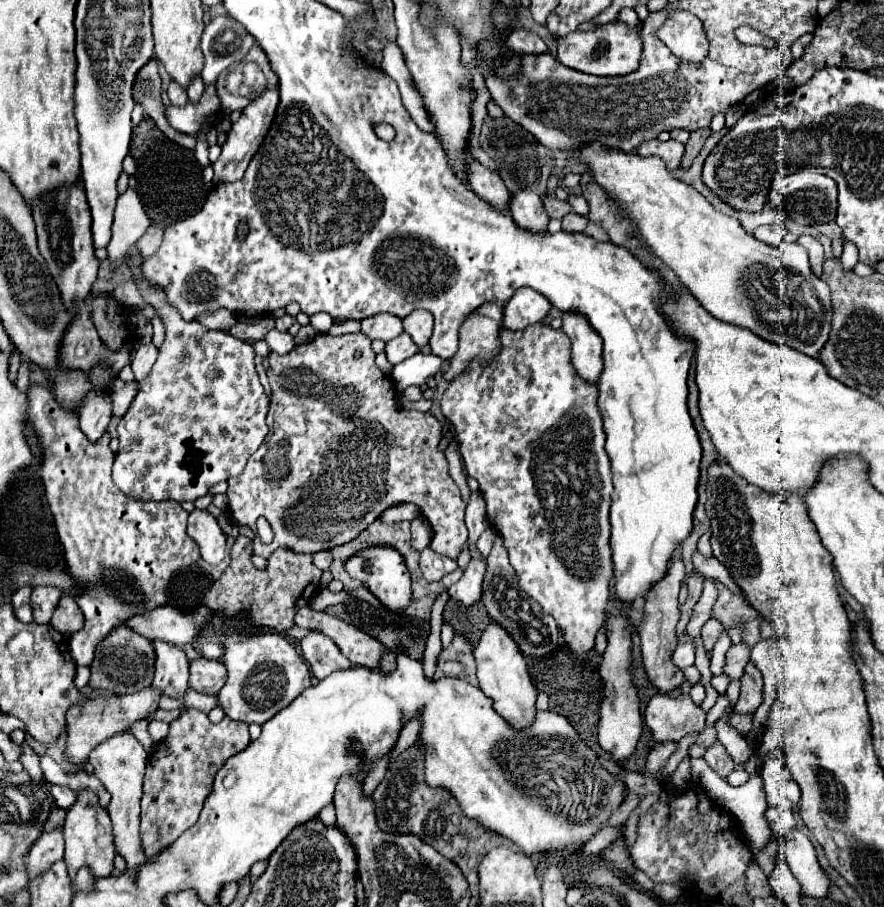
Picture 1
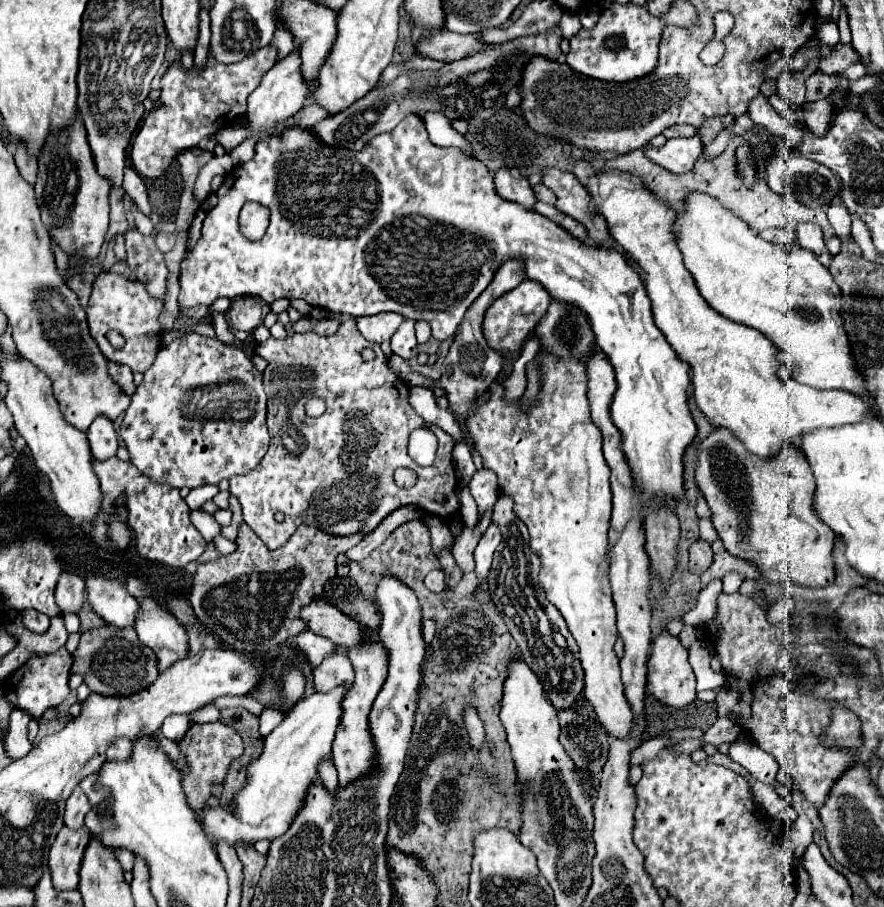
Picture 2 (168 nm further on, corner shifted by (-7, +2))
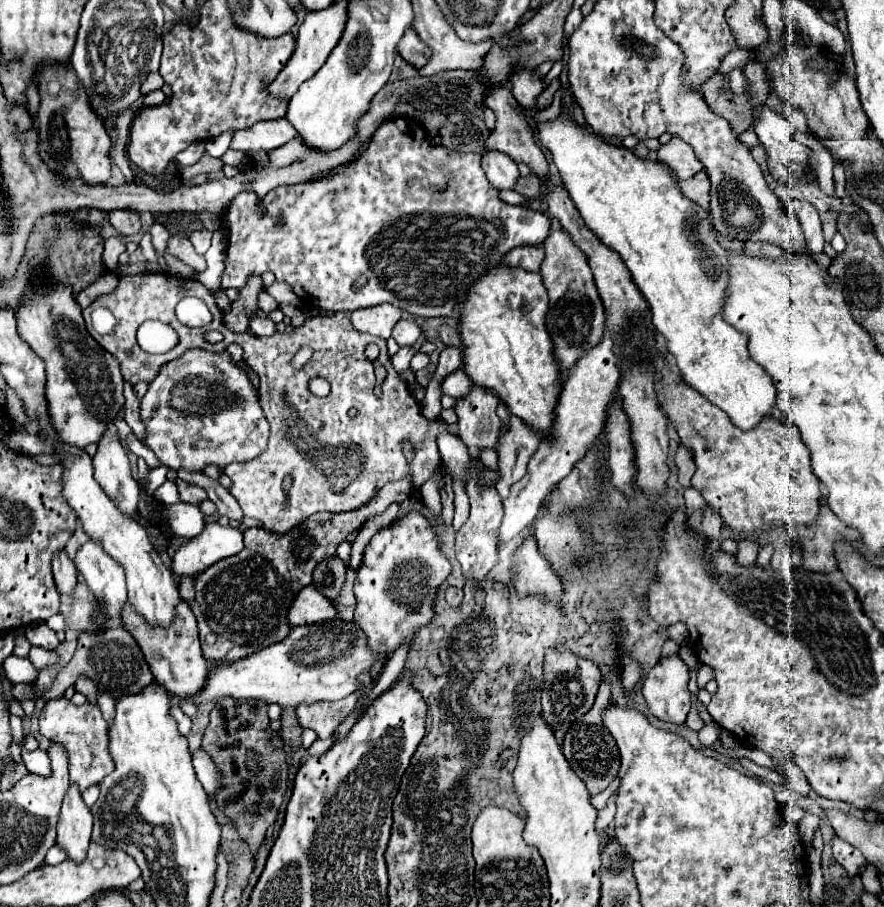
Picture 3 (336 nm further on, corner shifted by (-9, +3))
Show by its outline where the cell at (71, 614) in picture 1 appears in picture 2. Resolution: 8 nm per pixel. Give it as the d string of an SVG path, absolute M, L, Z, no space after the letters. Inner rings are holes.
M62 572L56 584L56 604L60 610L78 612L84 604L84 580L80 576L72 576L72 572Z

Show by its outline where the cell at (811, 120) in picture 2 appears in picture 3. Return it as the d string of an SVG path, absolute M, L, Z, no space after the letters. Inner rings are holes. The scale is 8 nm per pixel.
M835 162L833 169L835 193L843 198L846 192L846 166L841 162Z

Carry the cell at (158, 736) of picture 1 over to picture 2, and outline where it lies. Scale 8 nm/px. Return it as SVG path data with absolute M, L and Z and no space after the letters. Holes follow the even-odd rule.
M172 714L168 716L168 720L164 720L162 728L160 728L160 734L168 740L174 740L174 742L180 742L184 738L184 732L190 728L190 722L188 722L188 716L178 716L178 714Z

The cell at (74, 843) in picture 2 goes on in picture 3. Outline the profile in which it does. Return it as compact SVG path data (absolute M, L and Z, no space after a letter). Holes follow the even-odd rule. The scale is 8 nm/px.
M72 785L62 803L56 845L68 855L70 861L82 863L88 853L90 835L92 835L92 813L82 801L80 791Z

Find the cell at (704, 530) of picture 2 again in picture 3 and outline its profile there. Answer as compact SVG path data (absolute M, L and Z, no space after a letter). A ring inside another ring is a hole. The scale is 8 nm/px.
M688 487L688 489L684 491L684 499L686 499L686 511L688 511L688 513L702 511L702 505L706 503L706 501L698 495L698 491L696 491L694 487Z

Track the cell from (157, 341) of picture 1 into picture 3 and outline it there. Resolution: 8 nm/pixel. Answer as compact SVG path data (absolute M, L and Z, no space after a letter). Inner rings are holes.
M260 293L258 297L258 307L264 311L264 313L270 313L270 311L276 311L278 309L278 301L274 297L270 297L268 293Z

